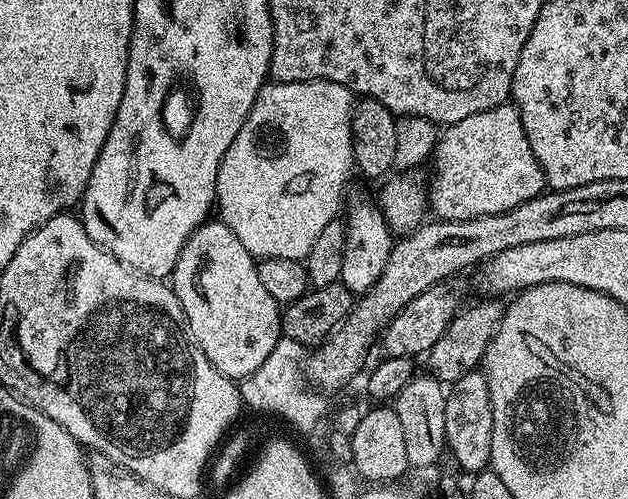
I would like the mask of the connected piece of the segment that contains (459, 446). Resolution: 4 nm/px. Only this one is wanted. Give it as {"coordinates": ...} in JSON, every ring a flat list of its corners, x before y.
{"coordinates":[[482,369,471,370,461,380,450,383,445,400,445,436,447,450,455,453,455,462,474,476,488,469,493,444,493,404,487,387,487,376]]}

